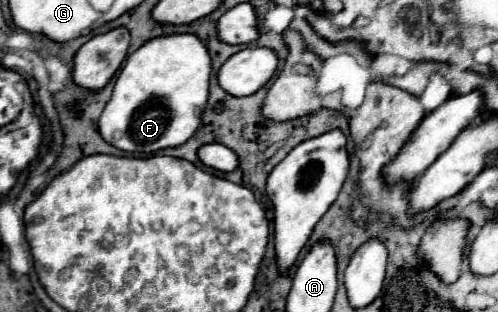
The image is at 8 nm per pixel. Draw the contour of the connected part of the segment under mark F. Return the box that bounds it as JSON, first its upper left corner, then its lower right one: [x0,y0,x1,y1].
[99,35,211,153]

